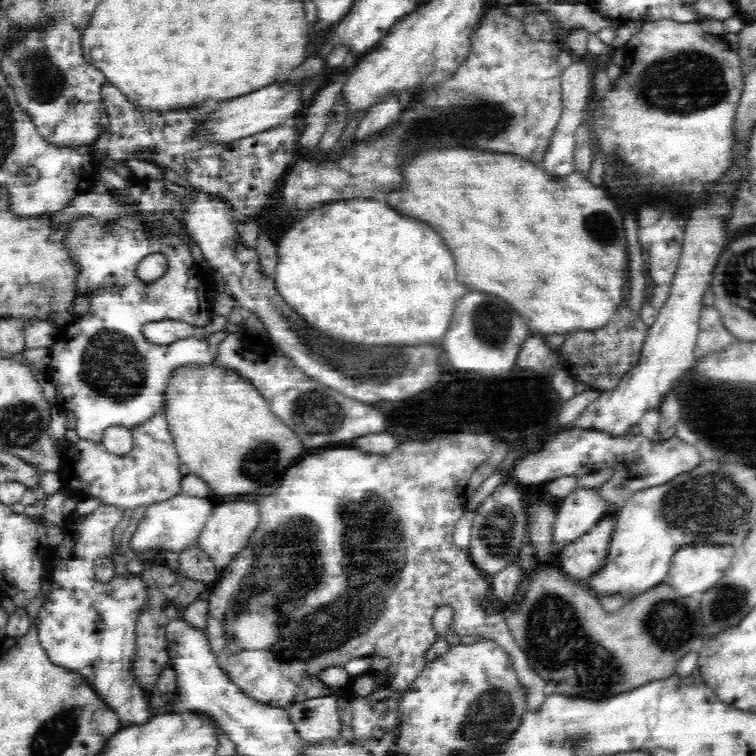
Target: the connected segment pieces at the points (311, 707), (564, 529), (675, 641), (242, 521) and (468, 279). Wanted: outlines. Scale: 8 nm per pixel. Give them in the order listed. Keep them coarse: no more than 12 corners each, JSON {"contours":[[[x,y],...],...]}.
{"contours":[[[335,696],[286,708],[306,743],[340,737]],[[577,487],[556,504],[554,548],[612,512],[597,489]],[[559,568],[505,620],[557,694],[597,700],[675,674],[700,606],[662,583],[604,611]],[[258,498],[216,502],[198,545],[222,571],[260,522]],[[450,148],[388,204],[544,337],[627,303],[623,213],[575,170]]]}

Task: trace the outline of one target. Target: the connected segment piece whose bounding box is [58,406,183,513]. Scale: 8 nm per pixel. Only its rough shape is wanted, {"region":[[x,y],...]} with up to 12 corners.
{"region":[[162,406],[124,456],[80,439],[61,490],[122,513],[181,494]]}

